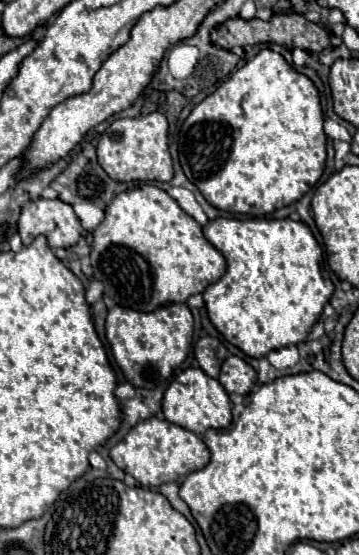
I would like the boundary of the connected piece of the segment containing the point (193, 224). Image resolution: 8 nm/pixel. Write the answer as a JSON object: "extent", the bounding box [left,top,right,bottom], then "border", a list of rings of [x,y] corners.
{"extent":[90,184,226,312],"border":[[[152,184],[120,192],[110,202],[106,218],[94,230],[90,264],[94,278],[104,284],[104,296],[118,306],[140,312],[152,312],[172,302],[186,302],[226,272],[222,252],[204,238],[202,226],[170,194]]]}

